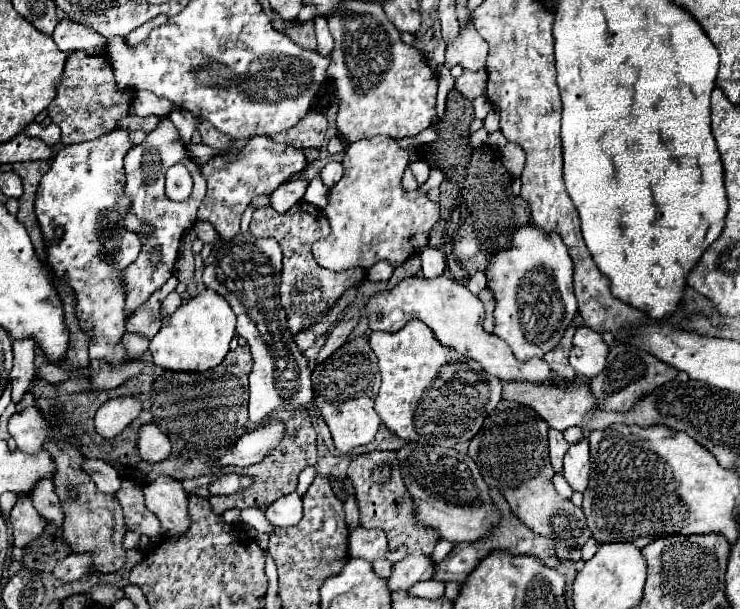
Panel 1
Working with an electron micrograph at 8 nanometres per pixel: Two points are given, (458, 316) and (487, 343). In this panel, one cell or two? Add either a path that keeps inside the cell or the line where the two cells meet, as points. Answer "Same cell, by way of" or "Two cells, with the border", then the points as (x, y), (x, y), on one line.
Same cell, by way of (470, 333)

